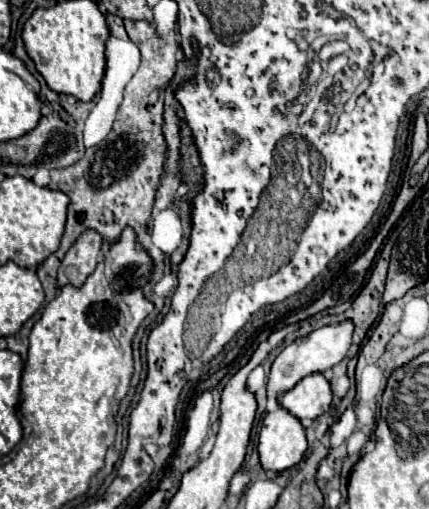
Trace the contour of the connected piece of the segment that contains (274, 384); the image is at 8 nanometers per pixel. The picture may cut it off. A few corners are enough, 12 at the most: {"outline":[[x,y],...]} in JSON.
{"outline":[[354,322],[312,330],[272,364],[268,398],[350,350]]}

